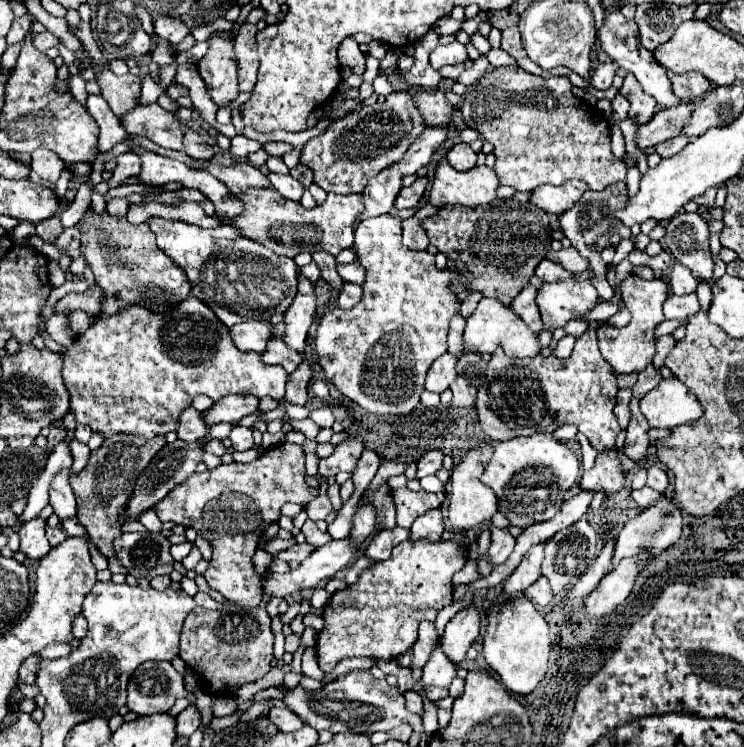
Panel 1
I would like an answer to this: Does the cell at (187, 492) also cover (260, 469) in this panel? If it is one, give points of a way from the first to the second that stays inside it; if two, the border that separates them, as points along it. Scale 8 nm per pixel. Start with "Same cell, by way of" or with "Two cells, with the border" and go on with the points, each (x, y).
Same cell, by way of (231, 486)

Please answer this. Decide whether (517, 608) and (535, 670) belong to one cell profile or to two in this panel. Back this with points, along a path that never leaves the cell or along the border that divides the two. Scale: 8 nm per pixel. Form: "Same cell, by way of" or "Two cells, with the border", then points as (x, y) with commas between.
Same cell, by way of (531, 638)

